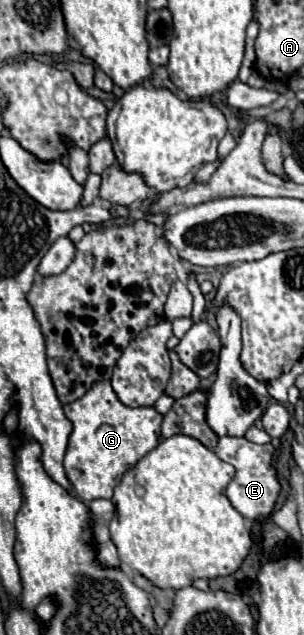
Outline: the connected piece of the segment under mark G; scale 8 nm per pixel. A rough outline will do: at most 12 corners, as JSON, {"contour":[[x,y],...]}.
{"contour":[[109,380],[65,404],[63,468],[83,502],[111,498],[159,444],[155,406]]}

